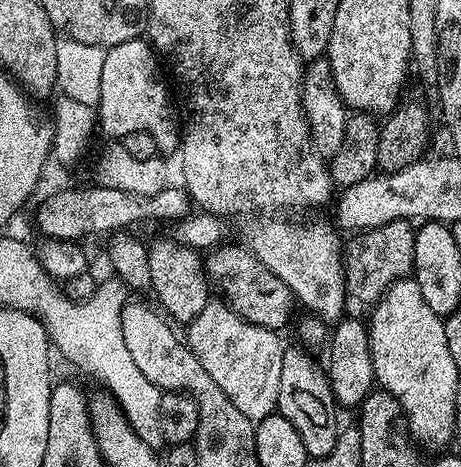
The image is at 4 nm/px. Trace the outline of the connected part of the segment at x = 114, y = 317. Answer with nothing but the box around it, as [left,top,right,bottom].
[40,278,163,446]

